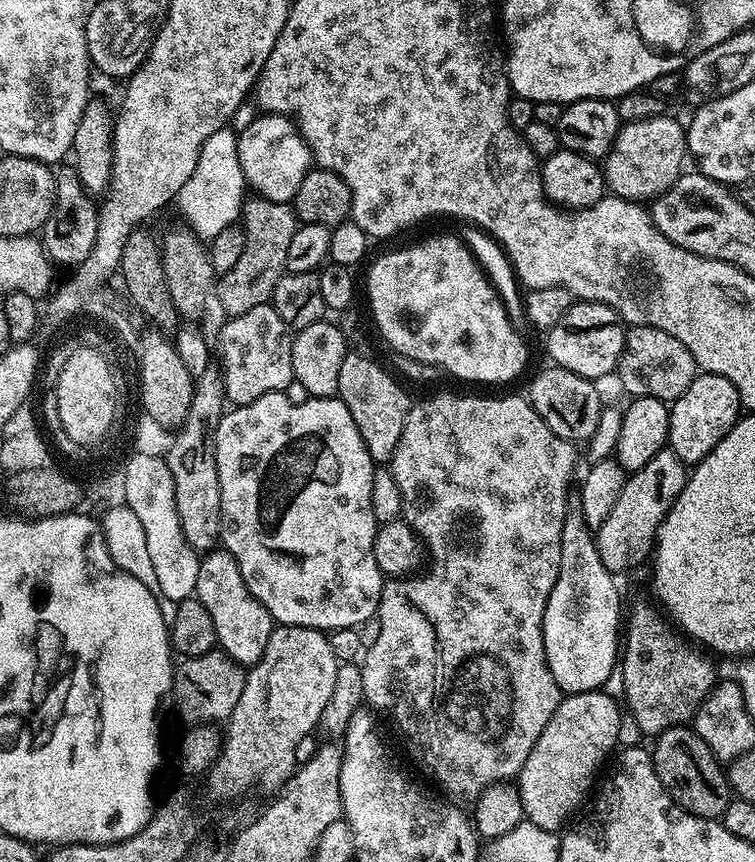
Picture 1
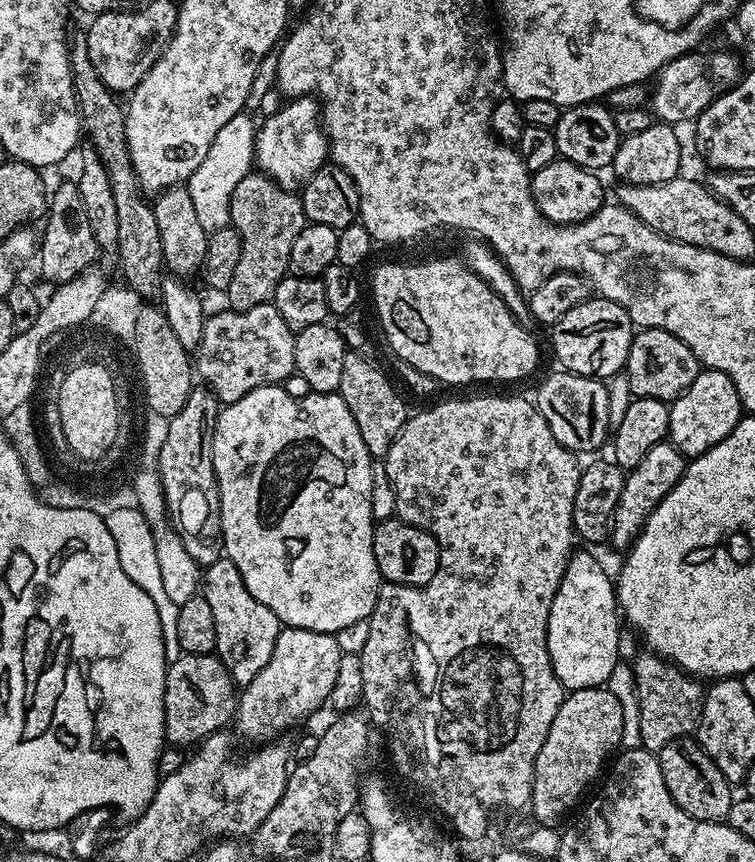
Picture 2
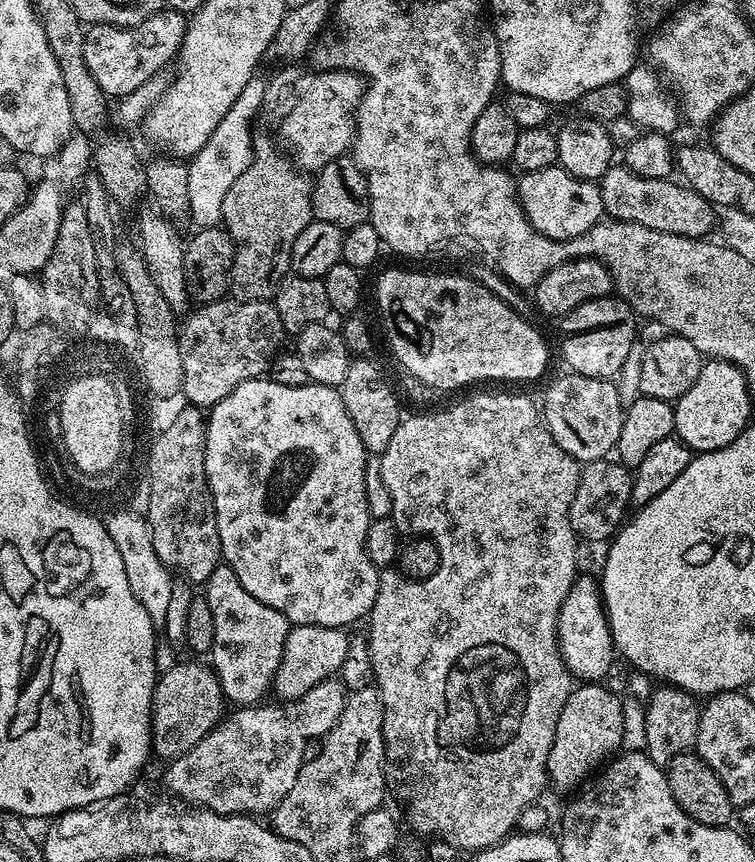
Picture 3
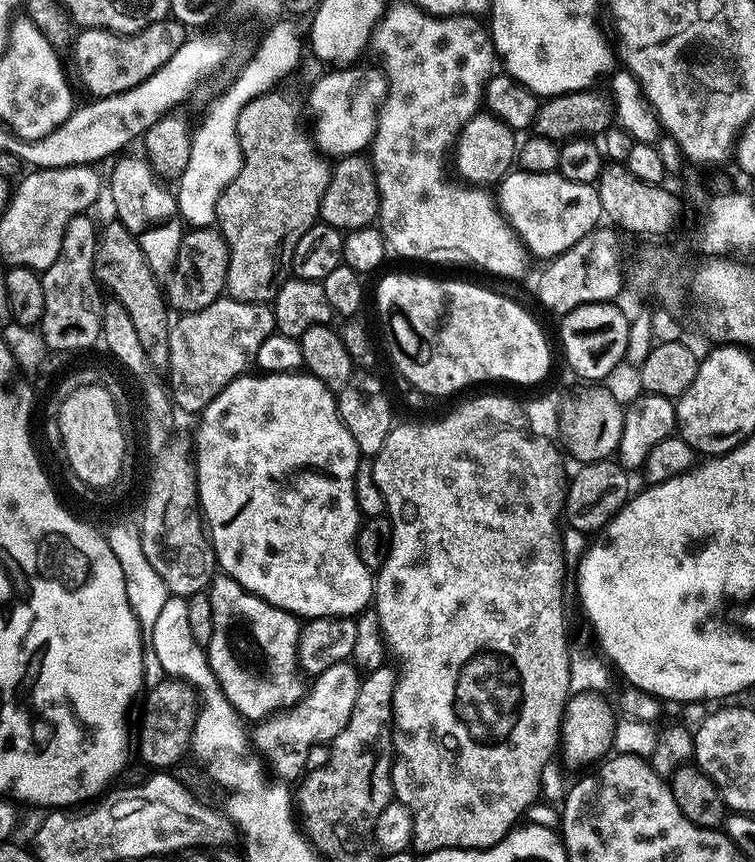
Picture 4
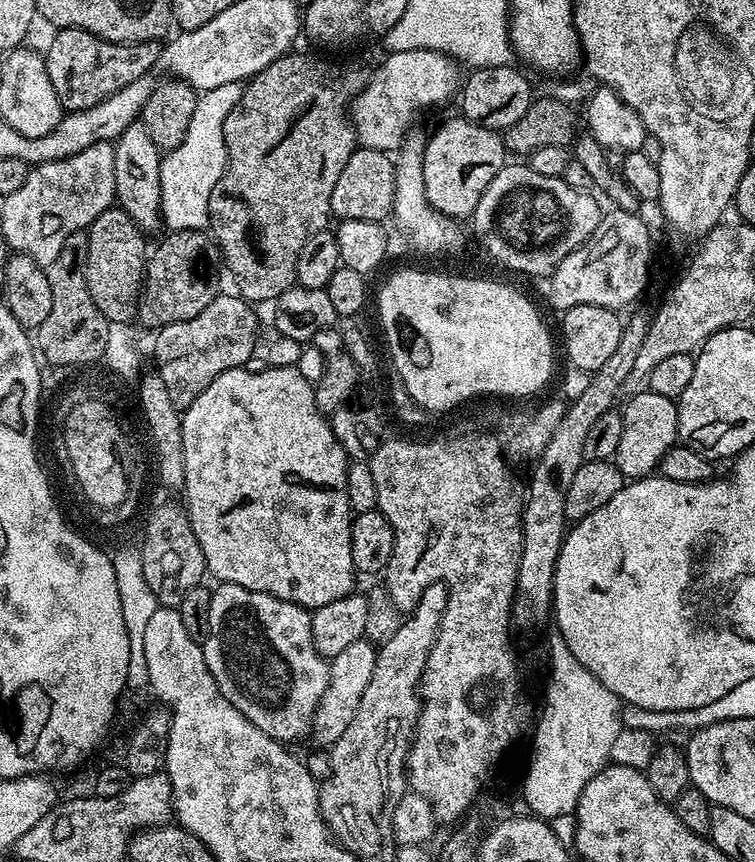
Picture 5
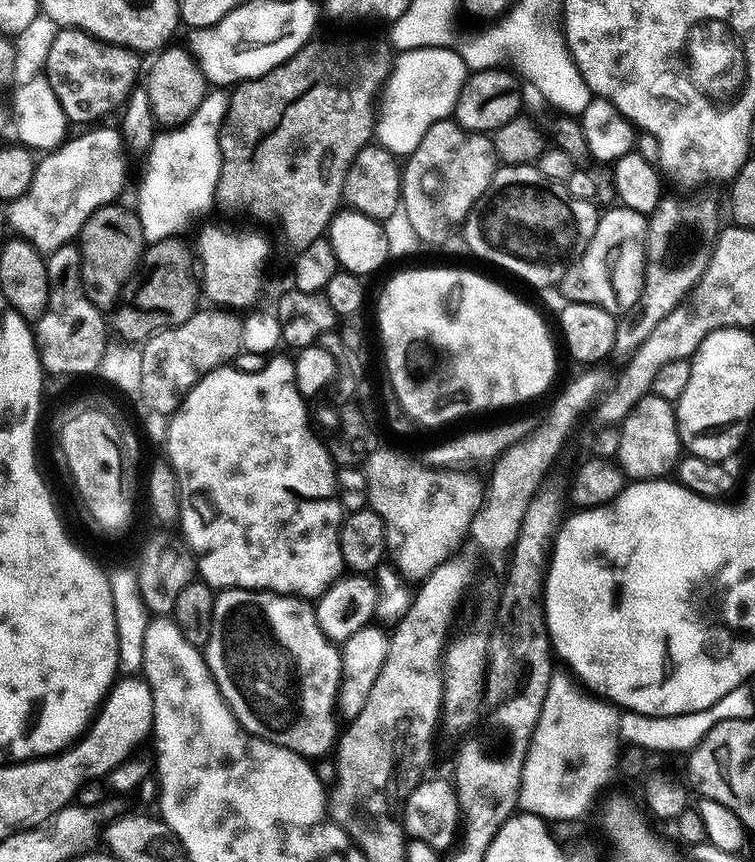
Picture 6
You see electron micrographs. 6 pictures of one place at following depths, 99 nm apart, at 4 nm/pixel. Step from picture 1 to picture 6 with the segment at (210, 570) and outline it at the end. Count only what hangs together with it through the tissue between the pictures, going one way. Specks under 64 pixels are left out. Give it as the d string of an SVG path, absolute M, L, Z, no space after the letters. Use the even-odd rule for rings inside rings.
M255 588L217 591L214 626L202 651L224 701L251 736L261 736L263 740L286 746L286 750L294 750L305 758L324 758L335 749L343 664L341 649L318 626L315 607L307 599Z

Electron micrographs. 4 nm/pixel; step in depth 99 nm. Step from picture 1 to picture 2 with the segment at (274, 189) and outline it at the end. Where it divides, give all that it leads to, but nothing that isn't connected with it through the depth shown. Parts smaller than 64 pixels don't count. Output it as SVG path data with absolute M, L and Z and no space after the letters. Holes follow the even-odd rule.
M297 96L287 101L285 108L268 116L256 129L254 164L269 176L279 188L296 192L298 186L311 178L329 159L328 138L321 120L322 108L311 96Z

